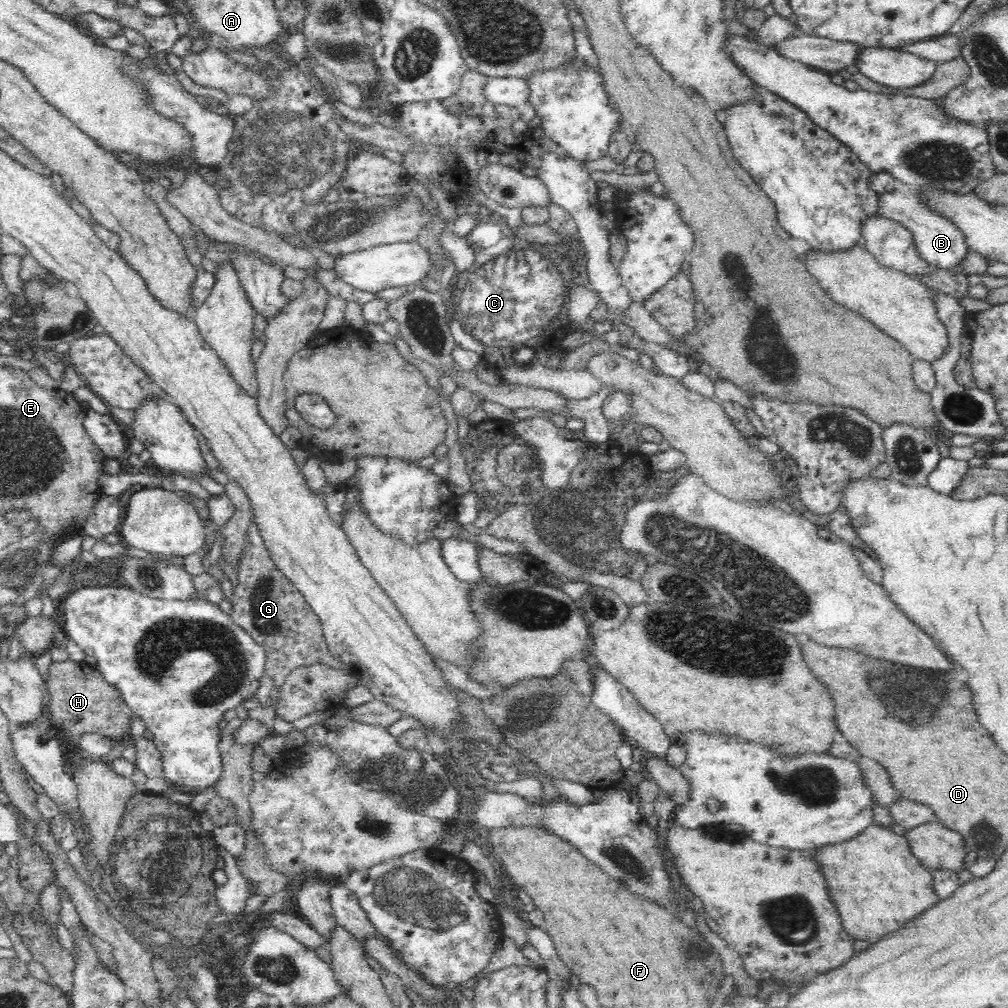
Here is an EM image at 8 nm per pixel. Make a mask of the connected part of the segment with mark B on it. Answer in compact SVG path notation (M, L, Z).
M905 187L894 190L894 192L888 192L888 194L882 194L880 198L881 215L896 222L901 222L902 225L914 233L914 242L918 251L931 267L954 272L961 268L962 262L971 252L963 234L950 221L928 210L921 203L917 189Z

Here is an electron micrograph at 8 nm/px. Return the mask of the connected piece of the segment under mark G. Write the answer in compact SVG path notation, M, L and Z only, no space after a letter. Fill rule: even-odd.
M254 516L246 529L245 542L237 560L238 584L233 587L229 616L266 649L265 672L256 698L262 705L275 705L286 677L299 666L322 663L344 669L345 664L330 654L319 617L304 595L275 565Z

